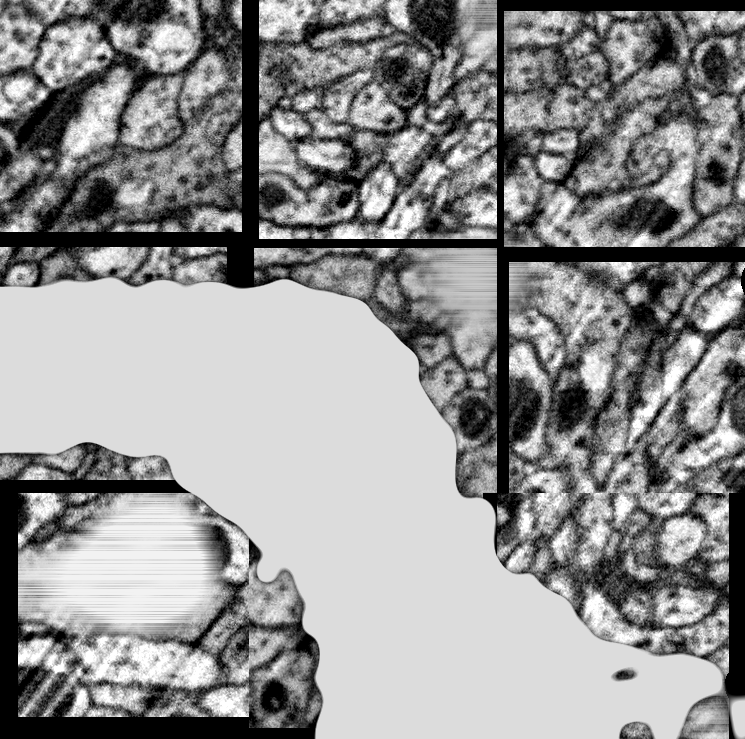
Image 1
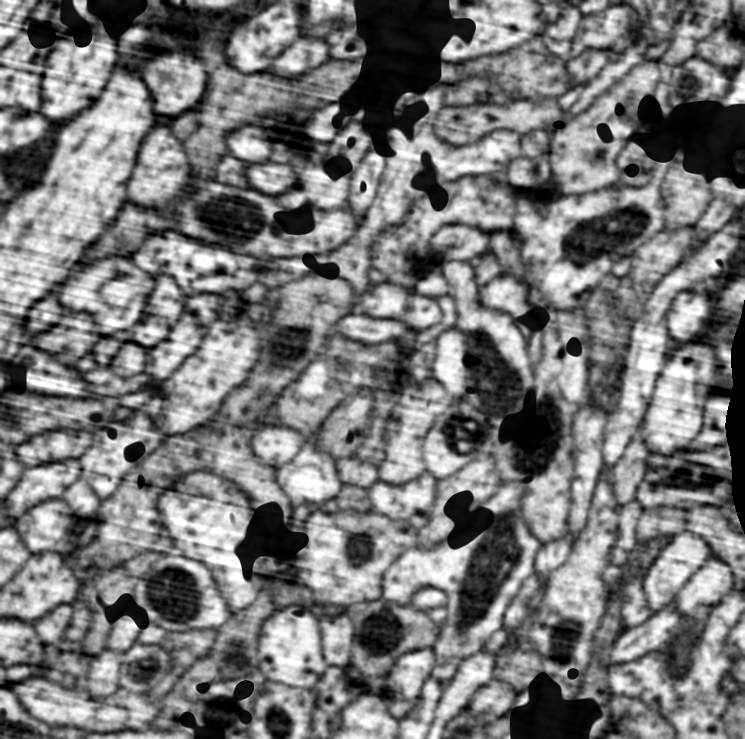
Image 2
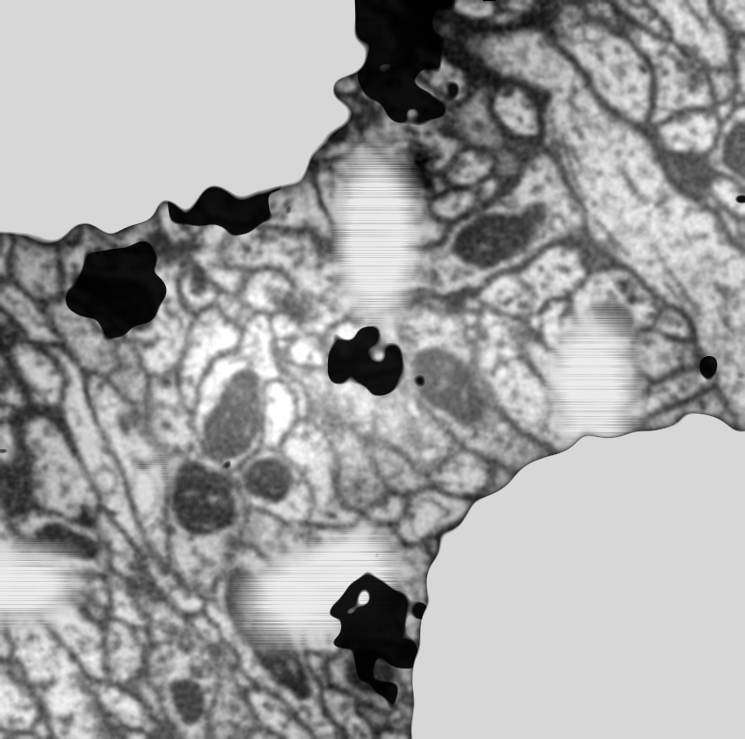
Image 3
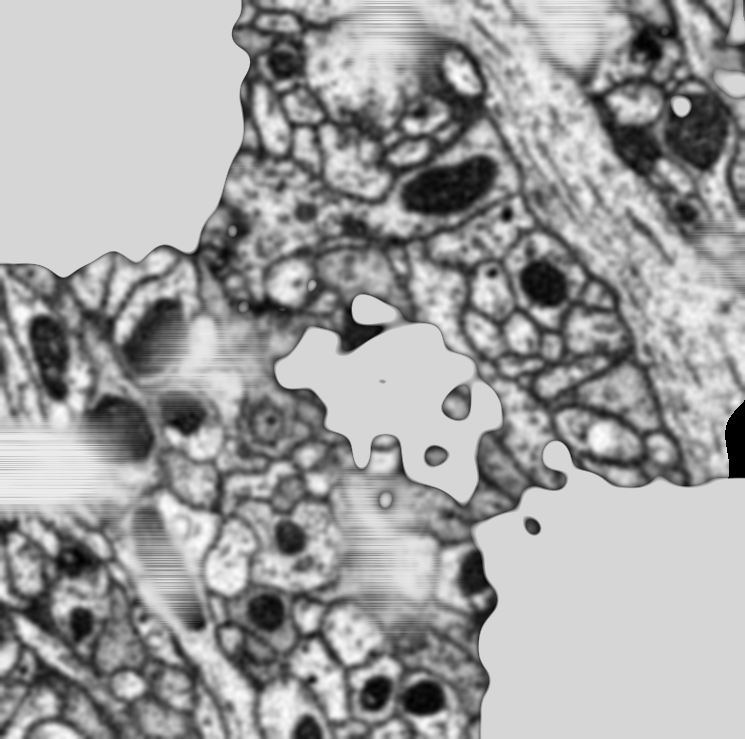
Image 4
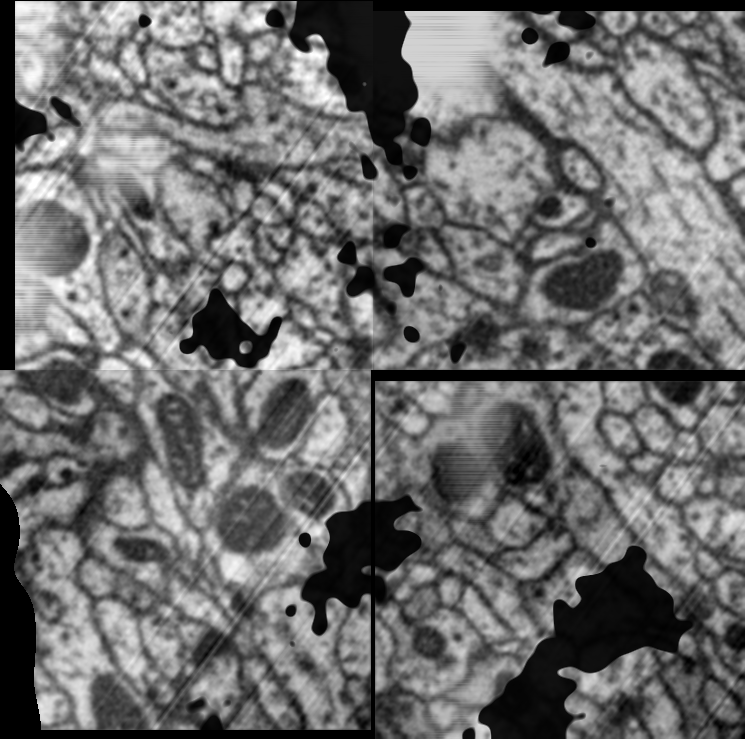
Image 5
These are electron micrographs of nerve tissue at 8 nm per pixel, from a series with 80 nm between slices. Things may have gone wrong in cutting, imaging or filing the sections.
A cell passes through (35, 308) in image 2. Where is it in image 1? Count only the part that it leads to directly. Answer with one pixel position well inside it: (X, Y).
(20, 277)

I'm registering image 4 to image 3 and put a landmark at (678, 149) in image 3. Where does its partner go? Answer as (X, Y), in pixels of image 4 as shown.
(625, 123)

